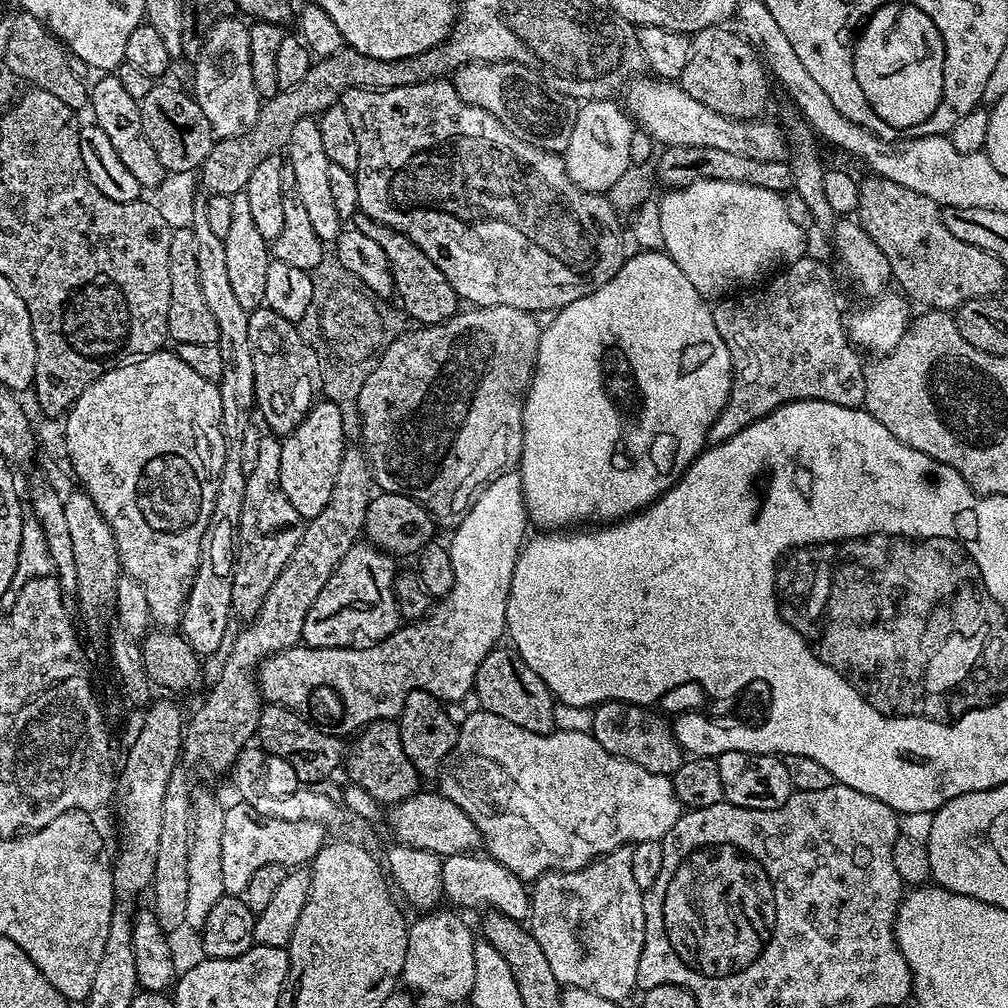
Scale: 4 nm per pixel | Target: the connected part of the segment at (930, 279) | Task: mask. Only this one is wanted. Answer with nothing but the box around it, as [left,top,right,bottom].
[854,174,1005,310]

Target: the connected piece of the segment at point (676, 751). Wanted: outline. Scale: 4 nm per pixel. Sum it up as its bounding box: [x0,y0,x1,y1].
[590,700,686,777]

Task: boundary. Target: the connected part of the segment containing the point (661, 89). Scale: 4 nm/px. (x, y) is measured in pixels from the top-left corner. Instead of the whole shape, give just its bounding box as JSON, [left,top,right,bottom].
[624,76,737,150]

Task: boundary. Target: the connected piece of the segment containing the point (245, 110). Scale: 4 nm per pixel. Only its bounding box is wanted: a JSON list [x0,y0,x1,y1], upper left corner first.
[194,18,262,137]

